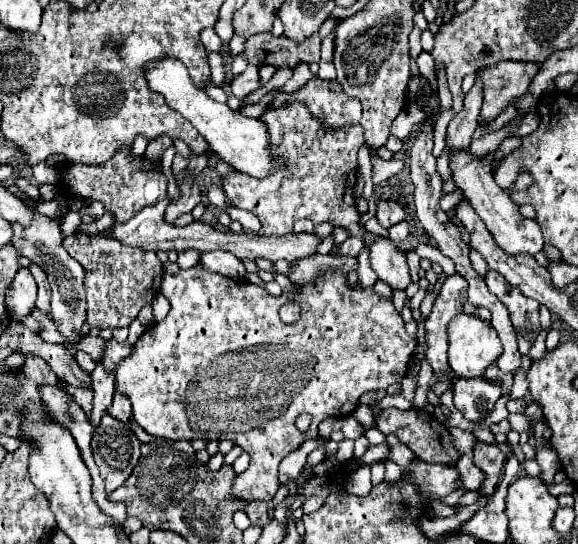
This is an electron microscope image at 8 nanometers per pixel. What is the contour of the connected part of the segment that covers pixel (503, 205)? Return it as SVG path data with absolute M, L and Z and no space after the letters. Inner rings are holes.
M458 150L450 152L450 170L452 170L452 180L454 184L462 190L462 194L468 198L476 214L486 222L488 230L492 232L496 244L508 252L508 254L536 254L542 250L544 240L542 240L542 230L536 224L536 220L528 220L518 212L518 206L512 202L510 194L502 190L494 178L490 164L494 160L494 154L488 154L488 158L474 158L470 150Z

